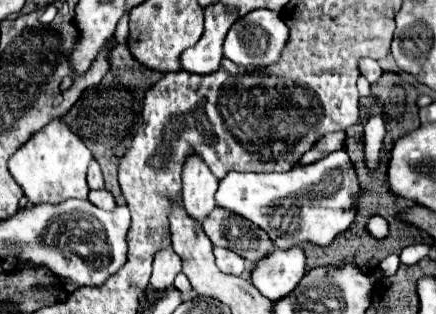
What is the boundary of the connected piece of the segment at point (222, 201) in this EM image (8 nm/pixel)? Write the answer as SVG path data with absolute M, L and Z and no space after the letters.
M337 150L309 166L295 166L283 174L229 172L219 182L215 200L217 206L229 212L237 210L237 214L263 228L279 250L289 250L303 242L329 246L357 216L359 180L347 152Z

